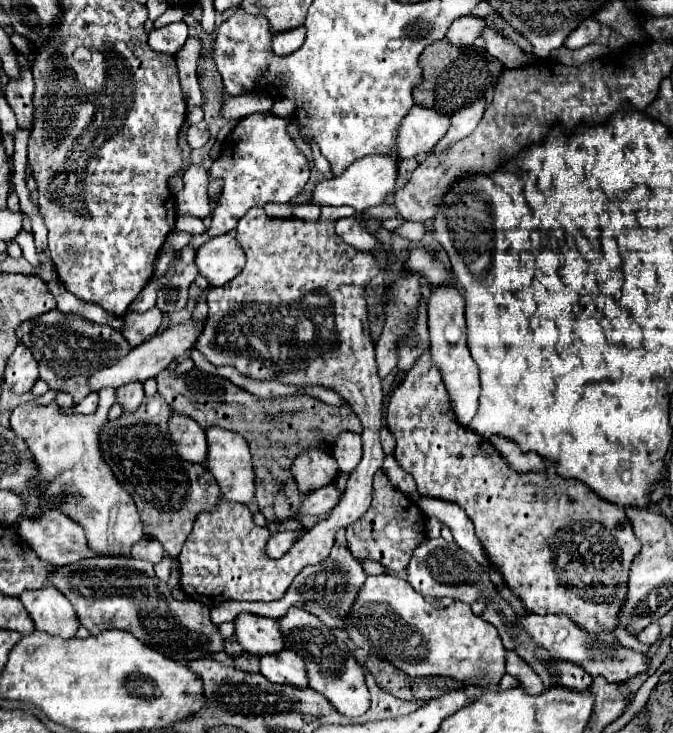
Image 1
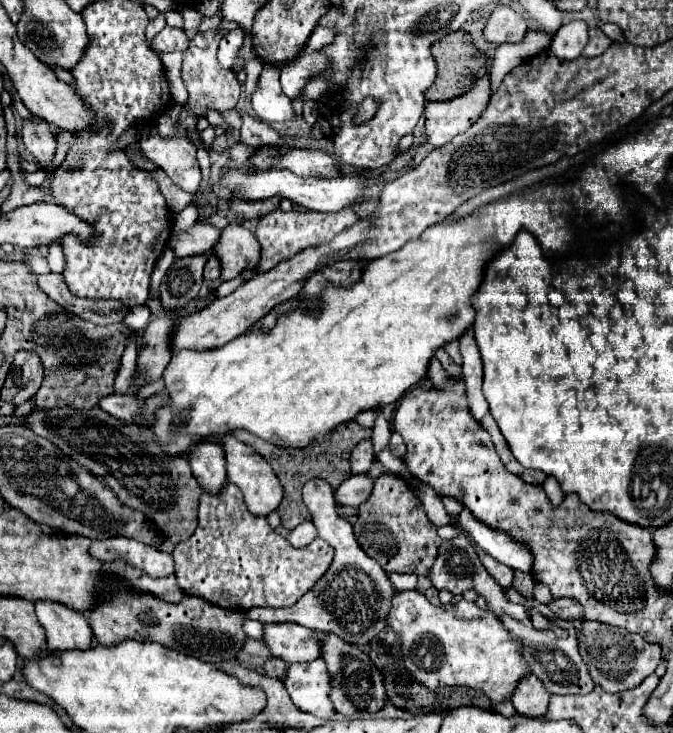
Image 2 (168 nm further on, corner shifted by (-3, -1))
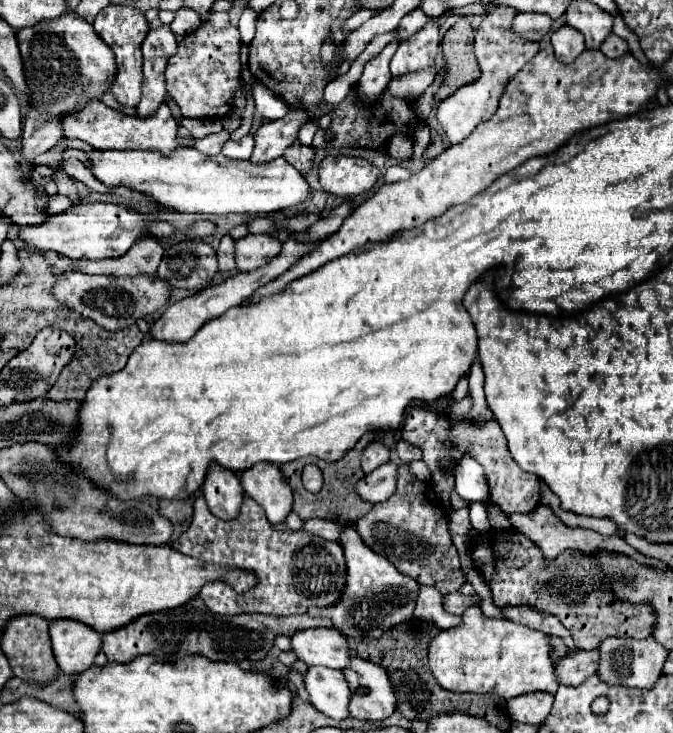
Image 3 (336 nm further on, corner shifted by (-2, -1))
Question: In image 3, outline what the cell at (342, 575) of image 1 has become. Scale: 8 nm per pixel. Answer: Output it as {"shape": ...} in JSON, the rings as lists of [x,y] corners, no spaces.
{"shape":[[[354,527],[342,529],[338,543],[342,545],[346,557],[346,583],[342,595],[330,607],[310,607],[306,615],[330,619],[332,627],[338,629],[348,639],[362,639],[362,637],[380,639],[384,631],[388,631],[390,627],[410,621],[420,585],[414,583],[414,579],[402,575],[388,559],[382,559],[380,555],[370,551],[362,543]]]}

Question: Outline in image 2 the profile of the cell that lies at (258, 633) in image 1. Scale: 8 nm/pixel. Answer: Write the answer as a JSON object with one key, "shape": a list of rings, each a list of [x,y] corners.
{"shape":[[[297,623],[265,625],[263,641],[275,657],[287,663],[309,663],[321,657],[321,635]]]}

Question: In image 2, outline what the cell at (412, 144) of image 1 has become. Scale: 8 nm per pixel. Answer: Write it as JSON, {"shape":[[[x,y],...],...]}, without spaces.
{"shape":[[[481,77],[467,93],[441,103],[427,103],[425,131],[427,141],[437,149],[447,145],[455,135],[467,131],[485,111],[491,99],[491,77]]]}

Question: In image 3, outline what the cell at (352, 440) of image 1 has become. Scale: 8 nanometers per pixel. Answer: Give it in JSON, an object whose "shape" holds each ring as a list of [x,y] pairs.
{"shape":[[[374,441],[374,443],[370,443],[368,447],[364,447],[362,459],[360,459],[364,473],[374,471],[376,467],[384,465],[386,461],[388,461],[388,451],[386,451],[386,447],[384,447],[380,441]]]}

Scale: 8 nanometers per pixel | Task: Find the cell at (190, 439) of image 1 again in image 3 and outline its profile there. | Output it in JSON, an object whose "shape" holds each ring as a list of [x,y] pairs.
{"shape":[[[212,463],[206,471],[202,495],[216,517],[234,519],[234,515],[238,515],[238,507],[242,503],[242,487],[238,475],[224,469],[222,465]]]}

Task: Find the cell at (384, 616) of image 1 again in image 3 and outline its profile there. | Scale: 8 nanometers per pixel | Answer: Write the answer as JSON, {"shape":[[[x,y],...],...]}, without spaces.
{"shape":[[[476,605],[462,613],[458,627],[442,629],[428,643],[428,665],[436,681],[448,691],[492,693],[512,699],[532,691],[554,693],[558,689],[546,635],[508,619],[490,619]]]}

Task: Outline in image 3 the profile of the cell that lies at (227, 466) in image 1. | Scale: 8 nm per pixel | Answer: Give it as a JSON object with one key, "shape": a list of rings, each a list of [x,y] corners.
{"shape":[[[258,463],[240,473],[240,483],[244,493],[248,493],[266,513],[270,523],[278,525],[286,519],[292,507],[292,489],[280,475],[278,465]]]}

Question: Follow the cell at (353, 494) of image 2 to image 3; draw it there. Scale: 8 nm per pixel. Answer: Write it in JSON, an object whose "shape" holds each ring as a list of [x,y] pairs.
{"shape":[[[386,463],[362,477],[356,483],[356,493],[360,499],[368,503],[380,503],[386,501],[394,493],[394,479],[396,479],[396,465]]]}

